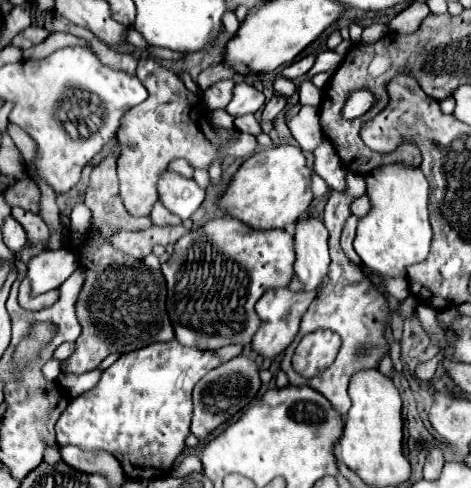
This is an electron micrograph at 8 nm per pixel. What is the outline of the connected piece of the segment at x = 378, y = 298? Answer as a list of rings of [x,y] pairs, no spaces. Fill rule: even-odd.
[[[348,173],[346,177],[346,193],[338,193],[332,191],[328,203],[326,203],[326,211],[324,211],[324,223],[330,231],[330,273],[328,273],[328,285],[324,285],[316,299],[312,301],[312,305],[308,307],[306,315],[302,317],[300,323],[300,331],[296,335],[296,339],[290,343],[290,347],[284,351],[282,357],[282,371],[288,375],[290,385],[310,385],[316,391],[320,391],[340,413],[346,413],[350,409],[350,401],[348,401],[348,381],[350,377],[358,371],[358,369],[368,369],[368,367],[378,367],[378,361],[382,357],[382,353],[388,351],[388,343],[384,339],[384,323],[390,319],[388,313],[388,305],[386,299],[382,297],[382,293],[378,293],[378,289],[370,283],[370,279],[364,275],[364,271],[356,265],[352,265],[342,247],[340,247],[340,233],[342,227],[346,223],[346,219],[350,217],[350,203],[354,197],[362,197],[366,193],[366,183],[362,179],[362,175],[352,175]],[[316,329],[332,329],[340,335],[342,339],[342,349],[336,357],[336,361],[330,365],[328,371],[316,375],[314,379],[304,379],[302,375],[294,373],[292,369],[292,353],[298,345],[298,341],[306,335],[312,333]]]

